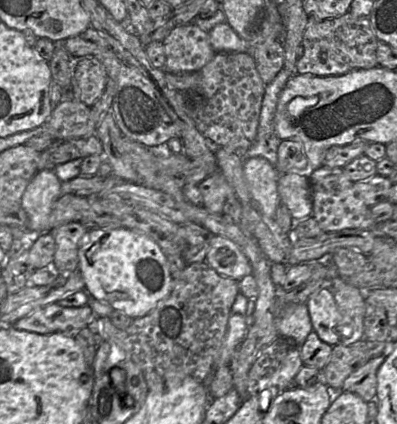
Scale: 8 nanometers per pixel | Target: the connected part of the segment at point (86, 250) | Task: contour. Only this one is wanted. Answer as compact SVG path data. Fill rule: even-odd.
M124 227L88 229L79 242L78 270L90 296L132 319L150 313L172 288L172 275L161 247L147 235Z

